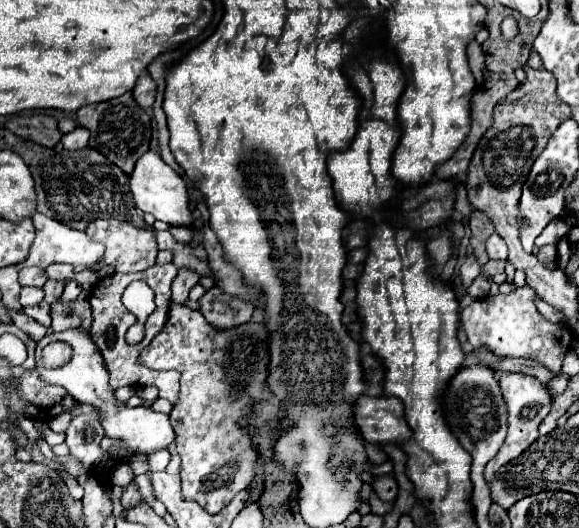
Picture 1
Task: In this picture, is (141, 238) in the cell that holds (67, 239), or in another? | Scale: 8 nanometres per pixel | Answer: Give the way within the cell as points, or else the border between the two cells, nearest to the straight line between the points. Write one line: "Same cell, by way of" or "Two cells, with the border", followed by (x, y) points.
Two cells, with the border (86, 232), (86, 235), (92, 241), (103, 243), (105, 247), (104, 263), (112, 264), (116, 267), (116, 272)

